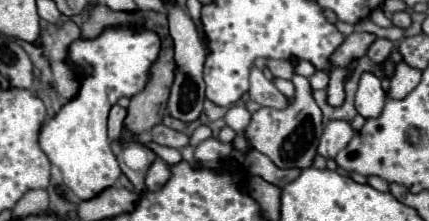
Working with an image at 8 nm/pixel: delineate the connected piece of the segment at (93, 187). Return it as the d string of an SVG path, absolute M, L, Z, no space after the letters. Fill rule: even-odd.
M111 28L95 40L75 40L71 44L69 60L75 66L89 64L91 76L81 78L81 90L77 98L65 104L53 120L43 124L39 144L49 160L61 170L65 188L71 190L79 200L95 198L99 190L107 190L107 186L117 184L121 168L105 132L107 114L121 96L131 98L143 90L149 66L155 62L159 46L161 42L153 32L133 32L127 28Z

